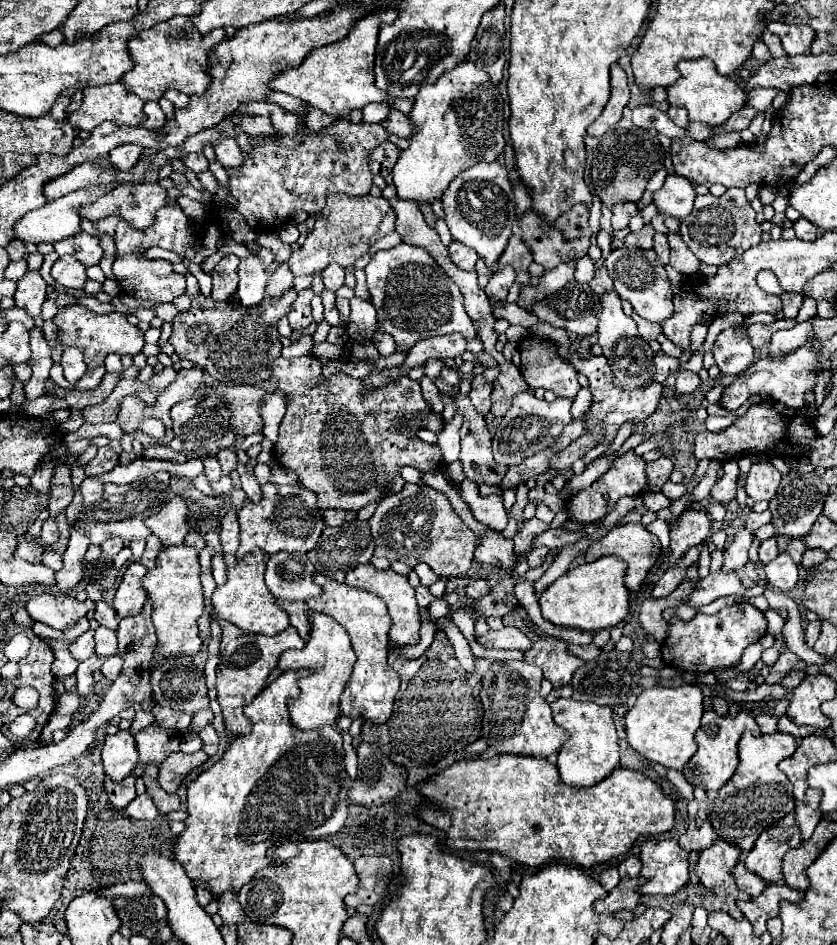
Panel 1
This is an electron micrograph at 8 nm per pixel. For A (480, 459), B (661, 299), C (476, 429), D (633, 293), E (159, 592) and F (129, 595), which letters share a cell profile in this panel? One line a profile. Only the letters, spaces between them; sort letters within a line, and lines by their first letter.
A C
B D
E
F

